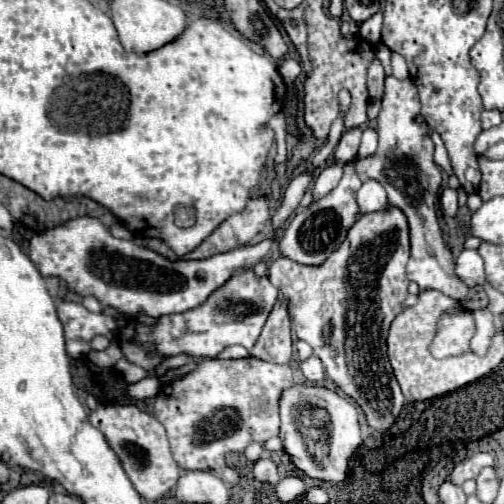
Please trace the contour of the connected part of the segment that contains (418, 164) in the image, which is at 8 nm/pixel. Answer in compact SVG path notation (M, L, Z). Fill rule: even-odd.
M392 75L386 77L382 111L376 123L376 131L380 137L378 151L376 155L360 159L360 179L378 179L386 187L390 203L398 207L408 219L412 245L412 257L406 267L408 279L416 281L420 289L436 289L456 301L462 301L468 295L468 285L456 275L456 261L452 257L452 249L442 237L442 229L434 209L442 183L442 171L432 159L434 143L428 135L428 127L416 121L418 113L420 101L414 81L400 81Z

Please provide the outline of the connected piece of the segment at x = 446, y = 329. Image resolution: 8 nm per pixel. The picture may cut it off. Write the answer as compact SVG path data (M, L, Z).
M464 311L460 315L442 315L438 325L438 335L430 345L430 353L434 357L442 359L450 355L460 355L470 347L470 339L476 329L472 313Z

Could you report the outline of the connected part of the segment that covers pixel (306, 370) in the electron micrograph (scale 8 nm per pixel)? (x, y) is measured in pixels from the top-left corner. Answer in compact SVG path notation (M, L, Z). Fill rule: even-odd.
M308 357L306 361L302 361L302 373L304 373L304 377L308 379L308 381L312 381L312 383L320 383L320 381L324 381L324 365L322 365L322 361L318 359L318 357Z

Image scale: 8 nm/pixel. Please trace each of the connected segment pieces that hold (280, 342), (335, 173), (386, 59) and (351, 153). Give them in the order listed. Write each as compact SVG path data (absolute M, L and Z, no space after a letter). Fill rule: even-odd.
M278 301L250 351L252 357L262 361L286 365L292 359L292 337L290 337L290 319L286 311L286 303Z
M328 165L328 167L324 167L320 171L320 175L316 177L314 185L312 185L312 197L314 197L314 201L318 201L326 193L330 193L340 183L342 175L344 175L344 169L340 165Z
M384 43L376 45L376 57L382 61L382 65L386 69L386 75L390 75L390 55L392 55L392 51Z
M348 129L342 133L342 139L334 151L334 161L344 165L348 161L356 159L358 153L358 145L360 145L360 137L362 137L362 129Z

